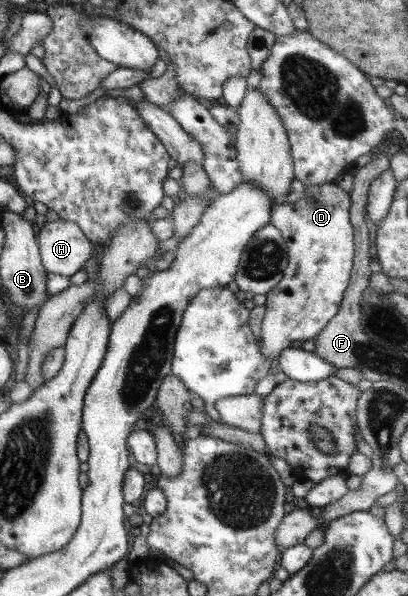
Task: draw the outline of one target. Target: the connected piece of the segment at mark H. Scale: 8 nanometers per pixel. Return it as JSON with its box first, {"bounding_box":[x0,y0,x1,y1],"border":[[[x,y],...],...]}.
{"bounding_box":[37,219,97,276],"border":[[[57,219],[37,227],[39,256],[46,273],[72,276],[97,247],[90,242],[77,224]]]}

